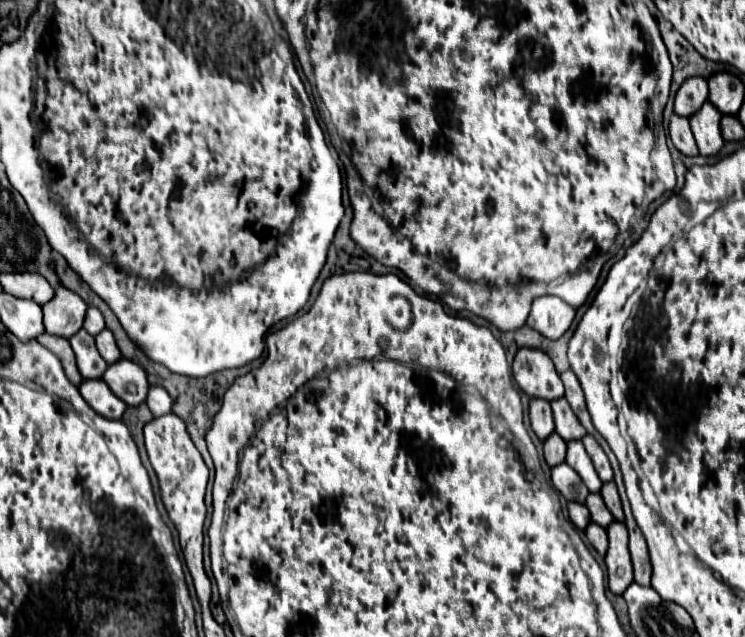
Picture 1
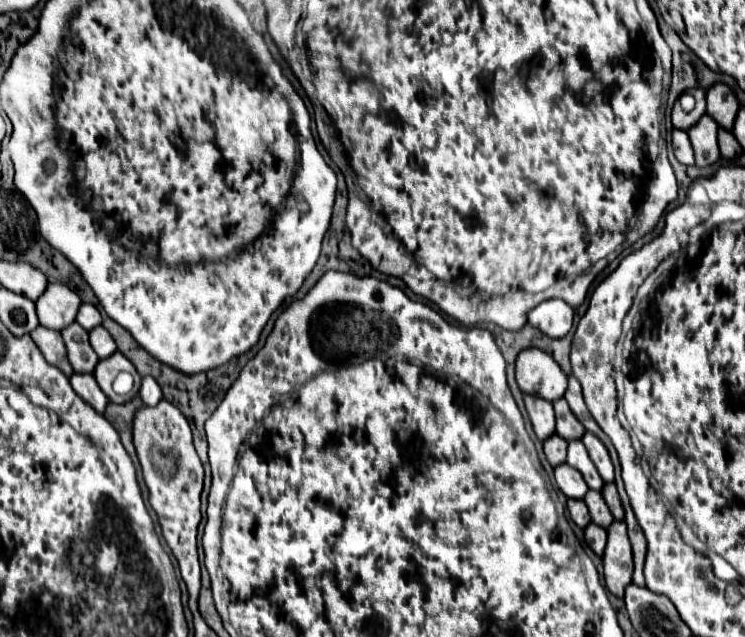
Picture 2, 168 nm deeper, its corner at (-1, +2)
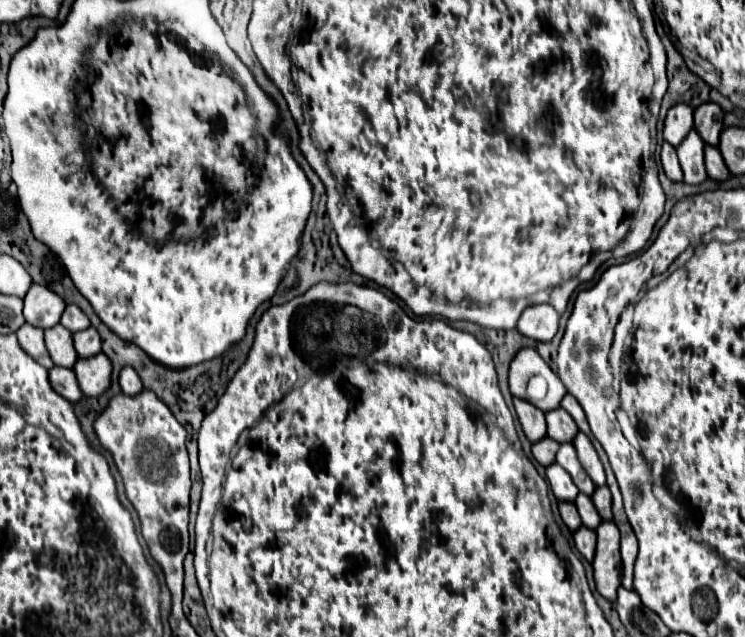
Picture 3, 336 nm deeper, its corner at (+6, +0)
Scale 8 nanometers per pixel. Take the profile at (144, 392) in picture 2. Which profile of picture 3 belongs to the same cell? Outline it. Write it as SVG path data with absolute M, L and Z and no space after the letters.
M124 367L122 369L122 373L120 373L120 387L122 387L122 393L128 395L128 397L138 395L144 389L144 385L140 383L138 373L132 367Z

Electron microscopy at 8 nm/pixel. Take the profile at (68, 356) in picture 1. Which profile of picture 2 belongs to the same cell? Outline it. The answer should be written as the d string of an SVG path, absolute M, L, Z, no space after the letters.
M37 327L33 329L31 333L31 339L35 341L35 345L39 347L39 351L43 353L45 361L49 365L55 365L57 369L61 369L67 377L71 377L73 369L67 361L67 353L65 353L65 343L61 339L61 333L59 331L53 331L53 329L47 329L47 327Z

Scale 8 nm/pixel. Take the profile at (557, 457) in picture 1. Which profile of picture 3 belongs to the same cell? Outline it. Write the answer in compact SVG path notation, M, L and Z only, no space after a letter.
M544 437L544 439L540 439L538 443L532 445L532 455L534 455L534 459L536 459L540 465L548 467L548 465L554 463L554 457L556 457L556 453L558 453L558 447L560 447L560 445L558 445L556 441Z

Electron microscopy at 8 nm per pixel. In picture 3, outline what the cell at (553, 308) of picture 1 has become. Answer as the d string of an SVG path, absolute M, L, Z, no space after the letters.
M530 305L518 321L518 331L536 341L552 341L558 331L558 319L560 315L552 305Z

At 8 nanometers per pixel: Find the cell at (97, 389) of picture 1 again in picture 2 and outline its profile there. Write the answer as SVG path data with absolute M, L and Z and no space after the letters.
M73 373L73 377L69 379L75 393L85 399L97 413L103 413L105 411L105 405L109 403L109 399L105 397L105 393L101 393L95 377L87 375L87 373Z

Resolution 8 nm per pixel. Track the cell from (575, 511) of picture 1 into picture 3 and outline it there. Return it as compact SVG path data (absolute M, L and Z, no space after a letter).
M560 503L558 505L558 509L560 509L560 517L562 517L562 521L566 523L566 527L570 529L570 531L576 531L582 523L580 523L580 515L578 515L578 511L576 511L576 505L574 503Z

